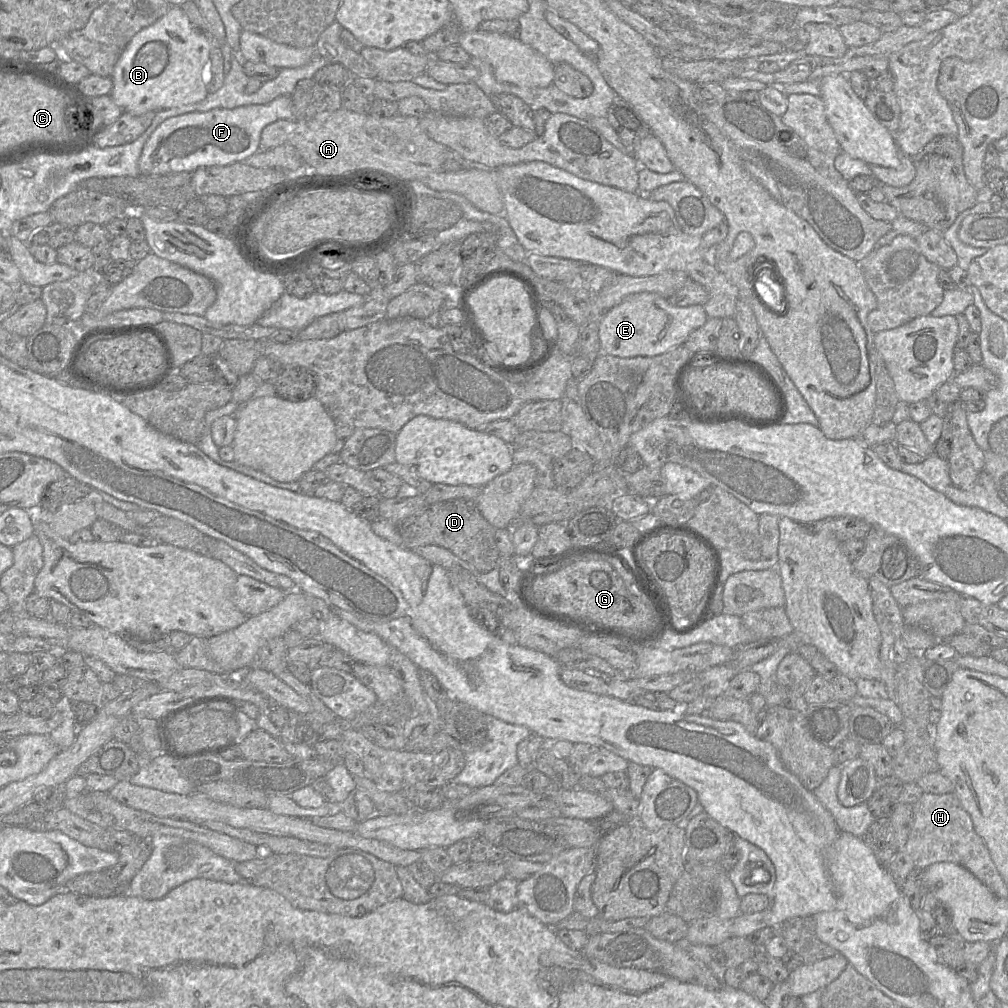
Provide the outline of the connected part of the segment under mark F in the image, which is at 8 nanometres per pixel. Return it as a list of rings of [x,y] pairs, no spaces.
[[[291,95],[279,96],[268,104],[215,108],[170,117],[145,142],[138,162],[140,175],[192,172],[200,167],[242,162],[260,150],[262,130],[283,119],[293,119]]]

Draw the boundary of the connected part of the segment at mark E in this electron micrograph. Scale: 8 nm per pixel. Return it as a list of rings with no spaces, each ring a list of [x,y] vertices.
[[[656,293],[632,294],[597,318],[600,350],[621,358],[660,355],[683,345],[688,336],[703,326],[707,319],[703,305],[678,307]]]

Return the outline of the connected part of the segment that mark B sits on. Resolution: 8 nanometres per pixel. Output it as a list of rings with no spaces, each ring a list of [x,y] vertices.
[[[171,6],[167,13],[150,26],[135,34],[128,43],[111,74],[113,88],[110,97],[124,112],[143,115],[173,107],[193,104],[207,95],[207,71],[210,58],[210,42],[205,33],[197,29],[180,6]]]

